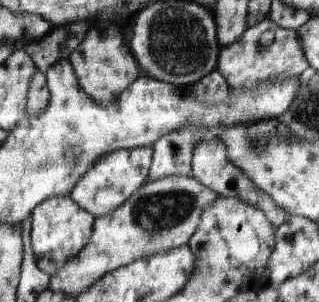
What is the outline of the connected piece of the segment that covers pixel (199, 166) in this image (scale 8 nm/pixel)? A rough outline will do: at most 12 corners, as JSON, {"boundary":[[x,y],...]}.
{"boundary":[[218,137],[196,145],[190,175],[256,206],[275,230],[292,217],[228,159]]}

